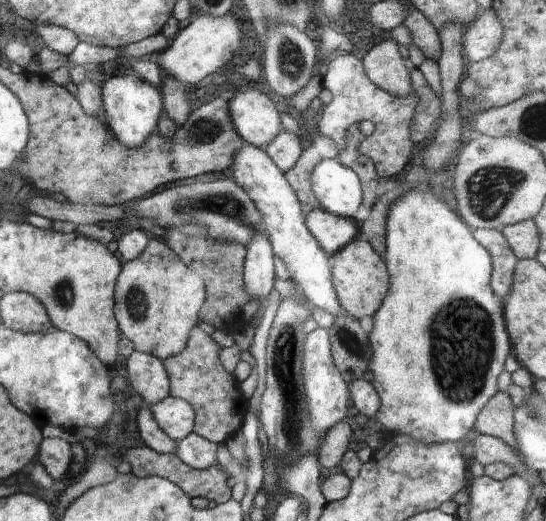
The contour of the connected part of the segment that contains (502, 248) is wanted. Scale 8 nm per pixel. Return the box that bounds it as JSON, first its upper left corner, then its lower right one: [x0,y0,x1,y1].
[474,229,517,298]

